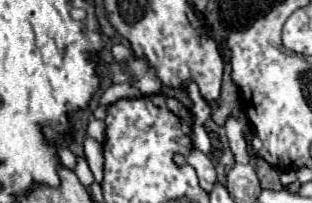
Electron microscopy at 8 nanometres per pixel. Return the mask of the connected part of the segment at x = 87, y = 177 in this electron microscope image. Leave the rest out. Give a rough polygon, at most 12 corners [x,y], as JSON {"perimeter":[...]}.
{"perimeter":[[76,157],[74,173],[86,187],[94,177],[84,157]]}

